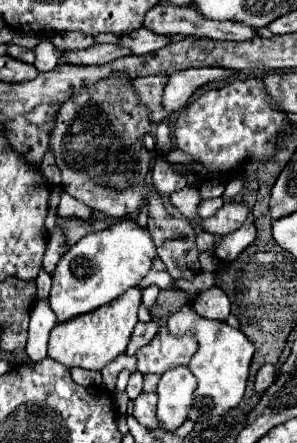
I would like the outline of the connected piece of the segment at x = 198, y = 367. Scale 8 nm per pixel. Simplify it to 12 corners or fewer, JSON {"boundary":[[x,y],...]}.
{"boundary":[[191,306],[167,316],[199,350],[189,420],[235,408],[245,394],[253,344]]}

